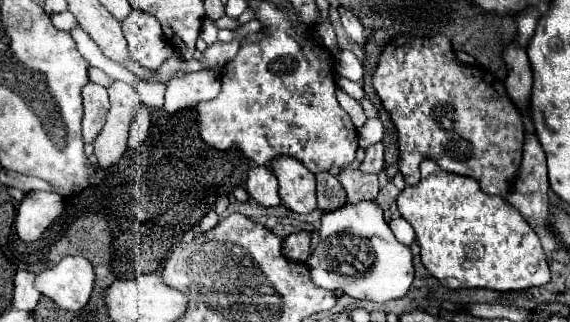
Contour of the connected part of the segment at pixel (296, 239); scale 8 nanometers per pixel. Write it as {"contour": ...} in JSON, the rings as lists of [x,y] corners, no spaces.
{"contour":[[[297,231],[285,237],[283,255],[295,263],[303,263],[309,255],[311,247],[311,231]]]}

